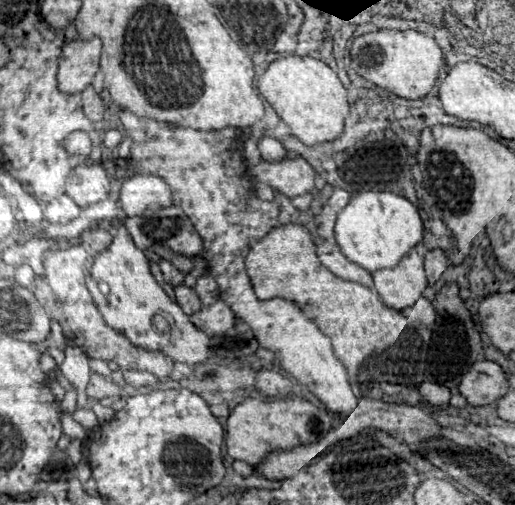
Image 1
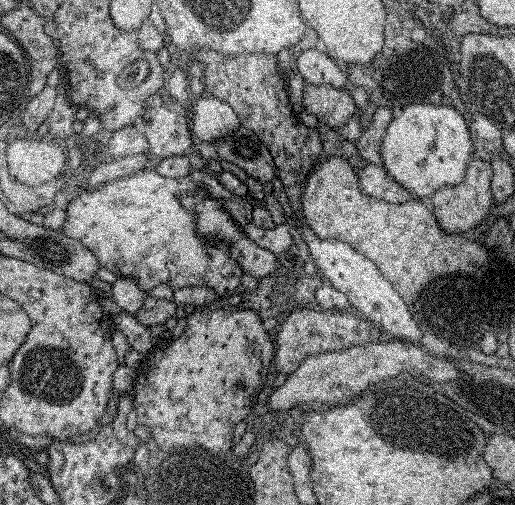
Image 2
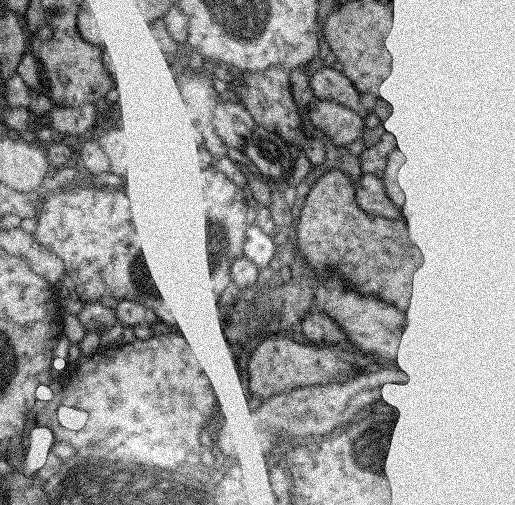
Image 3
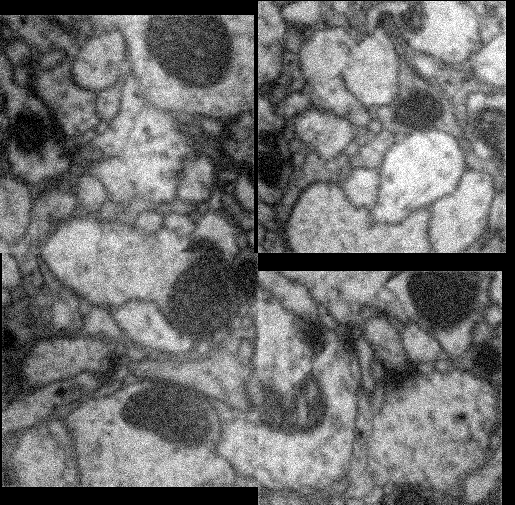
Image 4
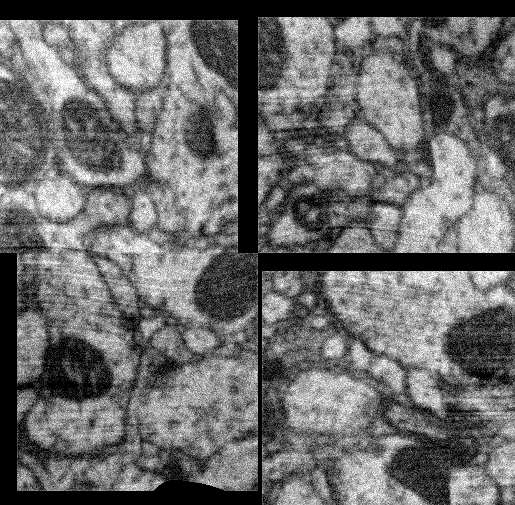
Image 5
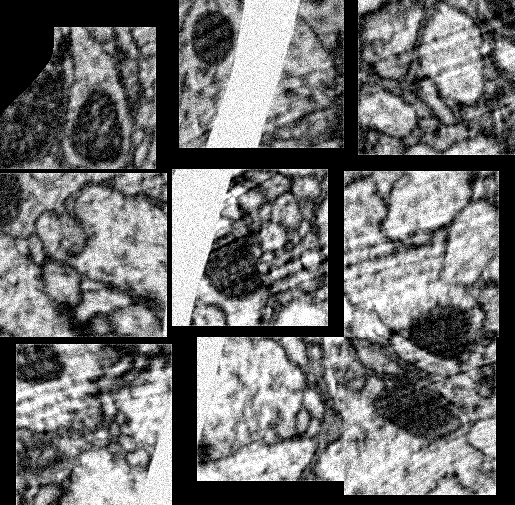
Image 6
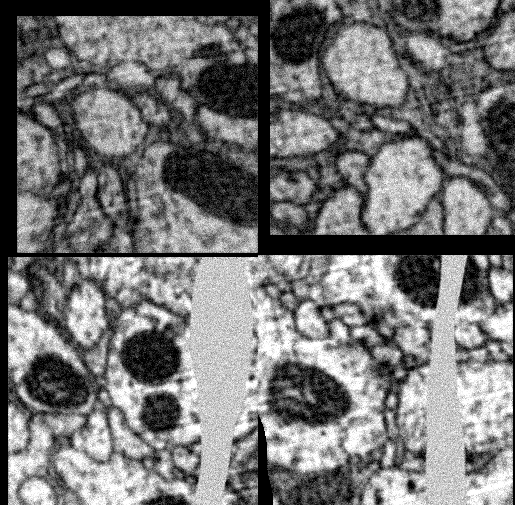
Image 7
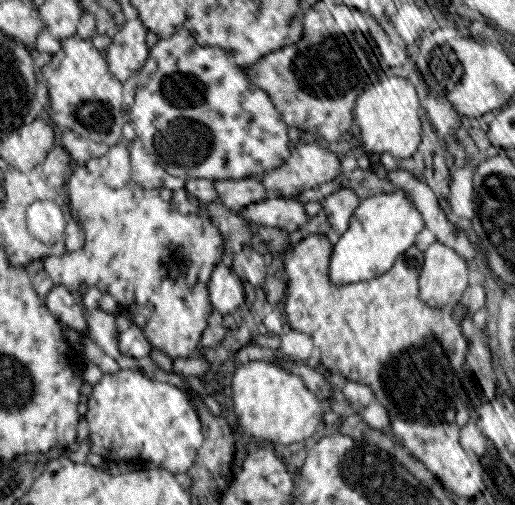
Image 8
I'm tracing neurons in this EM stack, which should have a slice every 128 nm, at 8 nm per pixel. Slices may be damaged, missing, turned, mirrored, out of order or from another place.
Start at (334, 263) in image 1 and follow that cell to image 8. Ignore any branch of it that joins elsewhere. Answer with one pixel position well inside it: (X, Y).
(340, 207)

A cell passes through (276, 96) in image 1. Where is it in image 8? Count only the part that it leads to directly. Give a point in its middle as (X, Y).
(389, 119)

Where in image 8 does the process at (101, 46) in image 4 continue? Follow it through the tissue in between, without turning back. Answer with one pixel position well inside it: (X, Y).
(128, 54)

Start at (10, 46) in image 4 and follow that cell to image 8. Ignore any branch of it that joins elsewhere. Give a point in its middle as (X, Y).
(59, 14)

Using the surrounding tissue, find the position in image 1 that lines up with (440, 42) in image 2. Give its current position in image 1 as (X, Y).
(402, 142)

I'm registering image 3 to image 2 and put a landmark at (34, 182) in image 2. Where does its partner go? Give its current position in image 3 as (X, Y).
(21, 181)

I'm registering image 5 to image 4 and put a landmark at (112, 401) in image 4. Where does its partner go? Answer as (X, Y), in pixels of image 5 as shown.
(375, 456)

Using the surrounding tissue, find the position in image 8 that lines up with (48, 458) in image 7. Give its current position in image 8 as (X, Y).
(61, 180)

